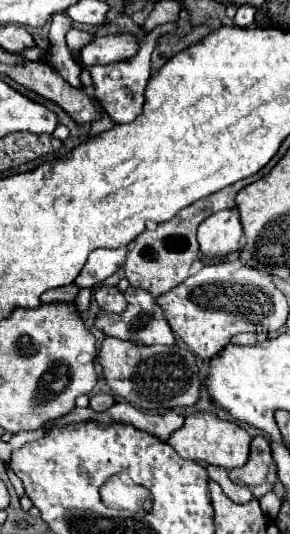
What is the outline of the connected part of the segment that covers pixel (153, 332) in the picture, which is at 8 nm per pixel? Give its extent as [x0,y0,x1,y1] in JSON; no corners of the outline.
[97,287,173,345]

